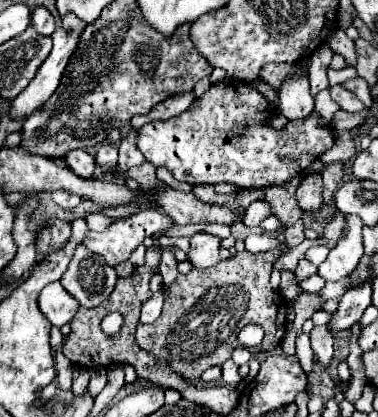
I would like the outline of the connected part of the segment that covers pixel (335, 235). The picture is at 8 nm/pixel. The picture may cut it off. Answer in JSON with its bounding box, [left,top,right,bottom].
[313,212,345,248]

